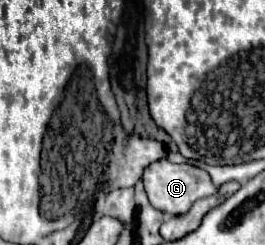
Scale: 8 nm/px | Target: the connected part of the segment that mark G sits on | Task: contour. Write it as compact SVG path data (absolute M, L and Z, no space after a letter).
M167 158L153 162L145 172L143 172L143 184L145 184L145 192L153 204L153 208L167 212L171 216L179 216L189 212L189 208L207 196L217 194L217 186L211 182L211 176L203 170L197 168L193 164L173 164Z

